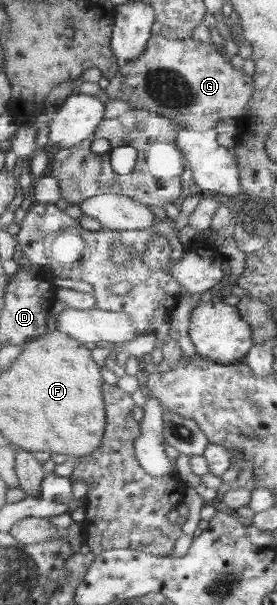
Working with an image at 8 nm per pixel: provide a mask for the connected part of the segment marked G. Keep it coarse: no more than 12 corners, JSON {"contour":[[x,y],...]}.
{"contour":[[153,35],[104,93],[205,132],[255,92],[211,42]]}

